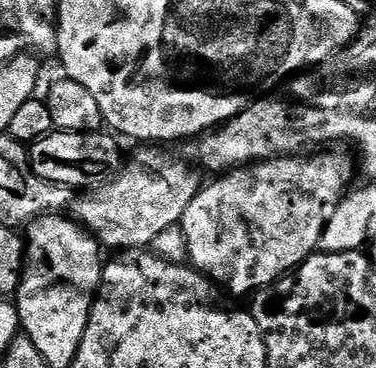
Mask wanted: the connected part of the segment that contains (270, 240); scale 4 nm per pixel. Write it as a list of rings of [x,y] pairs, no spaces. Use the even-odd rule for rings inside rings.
[[[324,149],[319,153],[309,154],[307,157],[262,159],[259,163],[250,163],[246,167],[238,167],[221,174],[219,177],[213,178],[216,180],[209,187],[208,184],[201,186],[199,193],[194,197],[194,201],[190,201],[190,209],[186,209],[186,213],[180,218],[179,222],[181,229],[184,231],[186,249],[188,250],[187,262],[195,267],[201,275],[207,275],[213,283],[219,285],[223,290],[225,287],[232,295],[249,294],[248,296],[251,296],[253,293],[262,291],[265,287],[270,287],[273,283],[277,283],[288,272],[295,271],[301,263],[305,263],[317,248],[319,248],[322,233],[326,229],[330,219],[334,217],[334,211],[338,209],[338,205],[343,201],[344,196],[348,194],[350,188],[353,186],[352,178],[355,177],[356,171],[358,175],[357,160],[355,158],[352,160],[344,151],[336,150],[340,149]]]

